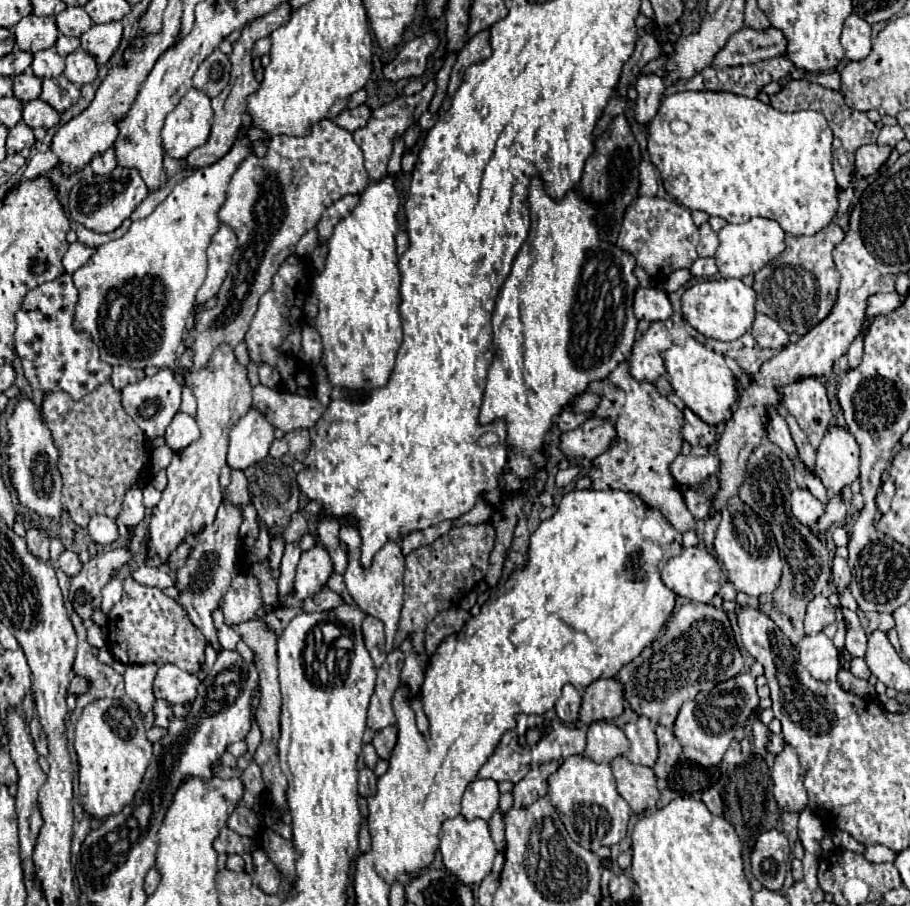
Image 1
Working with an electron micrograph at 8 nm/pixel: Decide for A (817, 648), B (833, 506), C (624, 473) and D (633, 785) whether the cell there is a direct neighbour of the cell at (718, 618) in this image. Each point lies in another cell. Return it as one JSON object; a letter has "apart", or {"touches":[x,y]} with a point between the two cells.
{"A":"apart","B":"apart","C":"apart","D":"apart"}

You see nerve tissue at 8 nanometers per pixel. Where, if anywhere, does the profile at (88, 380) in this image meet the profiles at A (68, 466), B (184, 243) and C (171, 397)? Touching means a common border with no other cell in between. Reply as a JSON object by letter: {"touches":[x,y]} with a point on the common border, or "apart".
{"A":{"touches":[71,396]},"B":{"touches":[85,332]},"C":"apart"}

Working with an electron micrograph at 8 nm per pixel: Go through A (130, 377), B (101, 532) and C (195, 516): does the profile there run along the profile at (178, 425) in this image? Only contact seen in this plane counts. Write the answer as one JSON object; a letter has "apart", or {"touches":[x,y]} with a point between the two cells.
{"A":"apart","B":"apart","C":{"touches":[196,439]}}

